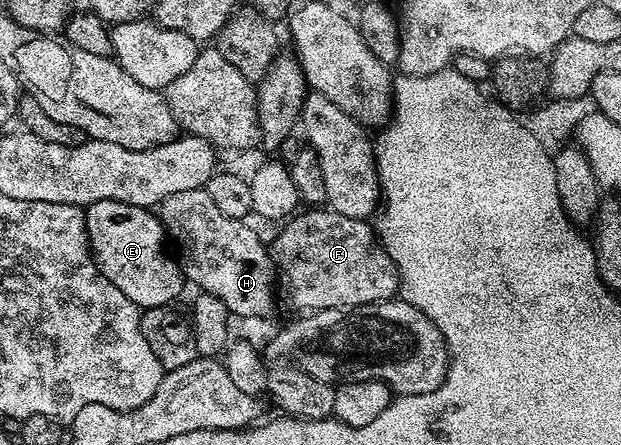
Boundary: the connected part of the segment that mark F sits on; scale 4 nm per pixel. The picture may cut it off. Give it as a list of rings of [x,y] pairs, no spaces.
[[[308,208],[306,212],[297,213],[295,217],[287,223],[288,227],[281,232],[276,238],[276,250],[278,255],[278,266],[284,270],[288,270],[288,294],[292,297],[292,302],[296,306],[301,306],[301,311],[315,312],[317,310],[329,310],[330,308],[338,308],[339,306],[361,306],[362,304],[374,304],[375,302],[389,301],[397,293],[398,290],[398,271],[393,265],[393,261],[382,253],[382,246],[374,237],[373,227],[362,218],[351,218],[350,216],[342,216],[338,212],[327,208]]]

